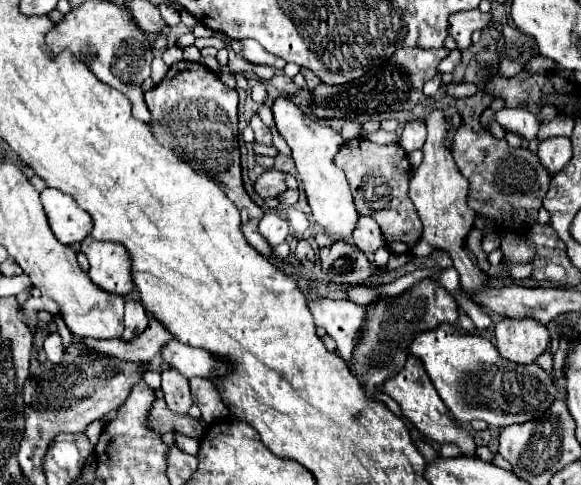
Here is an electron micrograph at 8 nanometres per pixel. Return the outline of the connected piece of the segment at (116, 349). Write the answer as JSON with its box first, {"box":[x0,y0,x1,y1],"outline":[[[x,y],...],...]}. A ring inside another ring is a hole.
{"box":[84,320,172,362],"outline":[[[150,320],[148,328],[140,336],[136,336],[134,340],[84,338],[84,344],[88,344],[88,350],[96,350],[100,354],[116,356],[116,358],[122,358],[122,360],[148,362],[156,354],[160,354],[162,348],[170,340],[172,340],[172,334],[166,330],[166,326],[160,320]]]}

